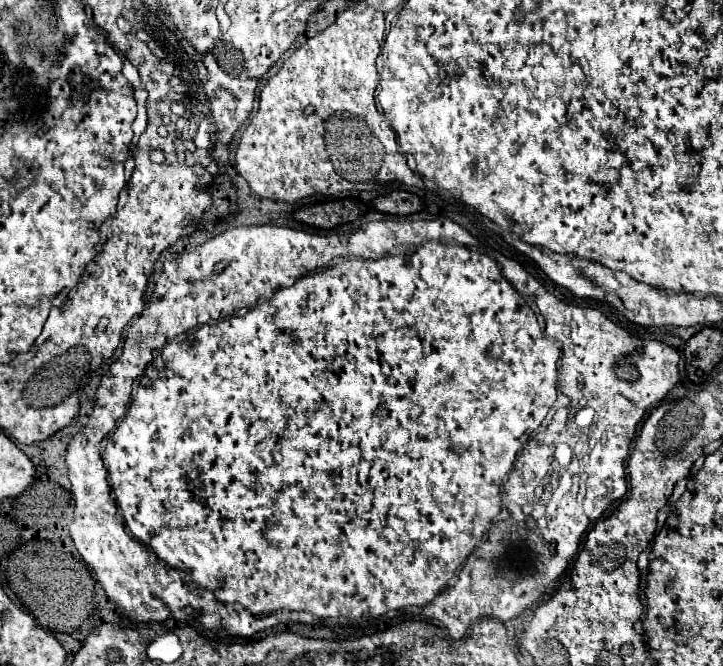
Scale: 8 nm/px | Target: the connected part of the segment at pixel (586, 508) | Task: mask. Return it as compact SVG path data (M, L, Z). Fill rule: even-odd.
M385 219L385 221L373 221L373 223L365 223L365 225L363 225L363 235L359 235L359 237L357 237L357 235L349 235L349 239L343 239L343 241L341 241L341 237L339 237L339 235L338 235L338 234L337 234L337 233L335 233L335 232L332 232L332 233L330 233L330 235L325 235L325 234L322 234L322 235L321 235L321 234L318 234L318 233L313 233L313 232L307 232L307 231L297 231L297 229L287 229L287 227L277 227L277 225L261 225L261 227L235 227L235 229L227 229L227 231L223 231L223 233L221 233L221 235L215 235L215 237L213 237L213 239L209 239L209 241L205 241L205 243L201 243L201 245L197 245L197 247L193 247L193 249L191 249L191 251L183 251L183 253L169 253L169 255L167 255L167 257L165 257L165 259L163 259L163 265L161 265L161 271L159 271L159 273L155 273L155 279L153 279L153 293L151 293L151 301L149 301L149 303L147 303L147 305L145 305L145 307L143 307L143 313L141 313L141 315L139 315L139 317L137 317L137 319L135 319L135 321L133 321L133 323L131 323L131 327L129 327L129 331L127 331L127 335L125 335L125 341L123 341L123 351L121 351L121 355L119 355L119 359L117 359L117 361L113 361L113 363L111 363L111 365L109 365L109 371L107 371L107 373L105 373L105 375L103 375L103 379L101 379L101 385L99 385L99 389L97 389L97 395L95 395L95 407L93 407L93 413L92 413L92 414L91 414L91 415L90 415L90 417L89 417L89 420L88 420L88 422L87 422L87 424L86 424L86 426L85 426L85 427L84 427L84 428L83 428L83 429L82 429L82 430L81 430L81 431L80 431L80 432L82 432L82 433L77 433L77 435L75 435L75 437L73 437L73 439L71 439L71 441L69 441L69 445L67 445L67 455L65 455L65 461L67 461L67 469L69 469L69 481L71 481L71 493L73 493L73 499L75 499L75 519L73 519L73 521L71 521L71 525L69 525L69 533L71 533L71 539L73 539L73 543L75 543L75 547L77 547L77 551L79 551L79 553L81 553L81 557L83 557L83 559L85 559L85 561L87 561L87 563L89 563L89 565L91 565L91 567L93 567L93 571L95 571L95 573L97 573L97 581L99 581L99 583L101 583L101 585L103 585L103 589L105 589L105 593L107 593L107 597L109 597L109 599L111 599L111 601L113 601L113 603L115 603L115 605L117 605L117 607L119 607L119 609L123 609L123 613L125 613L125 615L127 615L127 617L129 617L129 619L133 619L133 621L143 621L143 623L149 623L149 621L159 621L159 623L163 623L163 621L167 621L167 617L171 617L171 619L175 619L175 621L181 621L181 619L183 619L183 621L185 621L185 623L193 623L193 621L195 621L195 619L197 619L197 621L199 621L199 623L201 623L201 625L203 625L203 627L205 627L205 629L223 629L223 627L225 627L225 629L227 629L227 631L229 631L229 635L239 635L239 637L251 637L251 635L253 635L253 633L257 633L257 631L261 631L261 627L273 627L273 625L275 625L275 619L269 619L269 617L263 617L263 619L261 619L261 617L253 617L253 615L261 615L261 613L273 613L273 611L279 611L279 609L287 609L287 611L307 611L307 613L311 613L311 615L317 615L317 617L321 617L321 619L323 619L323 617L347 617L347 619L359 619L359 617L379 617L379 615L383 615L383 613L387 613L387 611L389 611L389 609L401 609L401 607L423 607L423 605L425 605L425 607L423 607L423 611L421 611L421 617L423 617L423 619L437 619L437 621L439 621L439 623L443 623L443 625L445 625L445 627L447 627L447 635L449 635L449 637L451 637L451 639L461 639L461 637L463 637L463 633L465 633L465 631L467 631L467 629L469 629L469 625L471 625L471 623L473 623L473 621L475 621L475 619L479 619L479 617L493 617L493 619L499 619L499 621L509 621L509 619L513 619L513 617L517 617L517 615L521 615L521 613L523 613L523 611L527 611L527 609L531 609L531 607L533 607L533 605L535 605L535 603L539 603L539 601L541 601L541 597L543 597L543 595L545 595L545 593L547 593L547 589L549 589L549 587L553 587L553 585L555 585L555 583L557 583L557 579L559 579L559 577L561 577L561 575L563 575L563 571L565 571L565 569L567 569L567 565L569 565L569 563L571 563L571 559L573 559L573 557L575 557L575 555L577 555L577 549L579 549L579 543L581 543L581 535L583 535L583 533L585 533L585 531L587 531L587 527L589 527L589 525L591 525L591 523L595 523L595 521L597 521L597 519L601 519L601 517L603 517L603 515L605 515L605 511L607 511L607 509L609 509L609 507L611 507L611 505L613 505L613 503L615 503L615 501L619 501L619 499L621 499L621 497L623 497L623 495L625 495L625 494L626 494L626 493L627 493L627 478L626 478L626 471L625 471L625 465L624 465L624 463L625 463L625 457L627 457L627 453L629 453L629 445L631 445L631 439L633 439L633 435L635 435L635 431L637 431L637 429L635 429L635 423L637 423L637 425L639 425L639 421L641 421L641 419L643 419L643 415L645 415L645 411L647 411L647 409L649 409L649 407L651 407L651 405L657 405L657 403L661 403L661 399L663 399L663 397L665 397L665 395L667 395L667 393L669 393L669 391L671 391L671 389L673 389L673 385L675 385L675 383L677 383L677 381L679 381L679 373L677 373L677 363L679 363L679 355L677 355L677 353L675 353L675 351L673 351L673 349L671 349L671 347L669 347L669 345L665 345L665 343L661 343L661 341L653 341L653 339L639 339L639 337L635 337L635 345L633 345L633 339L631 339L631 337L629 337L629 335L627 335L627 331L623 331L623 329L621 329L621 327L617 327L617 325L615 325L615 323L613 323L613 321L609 321L609 319L607 319L607 317L605 317L605 315L603 315L603 313L601 313L601 311L597 311L597 309L591 309L591 307L577 307L577 305L567 305L567 303L563 303L563 301L559 301L559 299L555 299L555 295L551 295L551 293L549 293L549 291L547 291L547 289L545 289L545 287L543 287L543 285L541 285L541 283L539 283L539 281L537 281L537 279L535 279L535 277L531 277L531 275L529 275L529 273L527 273L527 271L525 271L525 269L523 269L523 267L521 267L521 265L519 265L519 263L517 263L517 261L513 261L513 259L507 259L507 257L499 257L499 263L501 263L501 267L503 267L503 273L501 273L501 269L499 269L499 265L497 265L497 261L493 261L493 259L491 259L491 257L487 257L487 255L483 255L483 253L475 253L475 251L471 251L471 249L467 249L467 247L474 247L474 246L476 246L476 245L477 245L477 239L476 239L476 238L475 238L475 237L474 237L474 236L473 236L473 235L471 235L471 233L469 233L469 231L465 231L465 229L464 229L464 228L463 228L463 227L459 227L459 225L457 225L457 223L453 223L453 221L451 221L451 219L434 219L434 220L420 220L420 221L419 221L419 220L414 220L414 221L403 221L403 220L401 220L401 219L395 219L395 220L394 220L394 219ZM401 243L415 243L415 249L413 249L413 251L407 251L407 253L395 253L395 255L385 255L385 254L388 254L388 253L391 253L391 252L393 252L393 251L394 251L394 250L395 250L395 249L396 249L396 248L397 248L397 245L401 245ZM345 255L357 255L357 257L363 257L363 259L347 259L347 261L343 261L343 263L339 263L339 265L333 265L333 267L327 267L327 269L321 269L321 271L315 271L315 267L325 267L325 265L327 265L327 263L329 263L329 261L331 261L331 259L335 259L335 257L345 257ZM517 291L519 291L519 293L521 293L521 295L531 295L531 297L533 297L533 301L535 301L535 305L537 305L537 307L539 307L539 311L541 311L541 315L543 315L543 317L545 317L545 333L547 333L547 335L549 335L549 337L555 337L555 339L557 339L557 341L559 341L559 343L561 343L561 351L559 351L559 347L557 347L557 345L555 345L555 341L553 341L553 339L547 339L547 337L545 337L545 333L543 333L543 329L541 329L541 325L539 325L539 321L537 321L537 315L535 315L535 313L533 313L533 311L531 311L531 307L529 307L529 305L527 305L527 301L525 301L525 299L523 299L523 297L521 297L521 295L519 295L519 293L517 293ZM243 307L251 307L251 309L247 309L247 311L243 311L243 313L241 313L241 315L233 315L233 313L235 313L235 311L237 311L237 309L243 309ZM179 333L187 333L187 337L185 337L185 339L183 339L183 341L173 341L173 337L177 337L177 335L179 335ZM537 433L549 433L549 435L551 435L551 437L553 437L553 439L555 439L555 441L553 441L553 451L551 451L551 449L541 449L541 435L537 435ZM494 521L497 521L497 525L495 525L495 527L493 527L493 529L491 529L491 531L490 531L490 530L489 530L489 529L490 529L490 525L491 525L491 524L492 524L492 522L494 522ZM507 551L511 551L511 563L517 563L517 565L515 565L515 567L513 567L513 565L501 565L501 563L505 563L505 559L503 559L503 557L505 557L505 555L507 555ZM157 557L159 557L159 559L163 559L163 560L161 560L161 561L162 561L162 562L164 562L164 561L165 561L165 562L164 562L164 563L167 563L167 565L169 565L169 567L175 567L175 569L179 569L179 570L174 570L174 569L172 569L172 568L167 568L167 567L166 567L166 566L164 566L164 568L159 568L159 567L158 567L158 566L159 566L159 563L158 563L158 559L157 559ZM463 561L465 561L465 565L463 565L463 567L461 567L461 571L459 571L459 577L457 577L457 579L455 579L455 583L453 583L453 585L449 585L449 587L447 587L447 583L449 583L449 579L451 579L451 577L453 577L453 575L455 575L455 571L457 571L457 567L459 567L459 565L461 565L461 563L463 563ZM179 571L181 571L181 576L182 576L182 578L181 578L181 579L182 579L182 580L183 580L183 572L182 572L182 571L185 571L185 573L187 573L187 575L189 575L189 577L191 577L191 581L193 581L193 583L195 583L195 585L197 585L197 587L201 587L201 589L197 589L197 587L195 587L195 593L193 593L193 591L189 591L189 587L187 587L187 584L185 584L185 583L184 583L184 582L182 582L182 581L181 581L181 580L178 580L178 581L175 581L175 580L174 580L174 579L173 579L173 578L172 578L172 577L171 577L171 576L173 576L173 577L174 577L174 578L175 578L175 576L179 576Z

